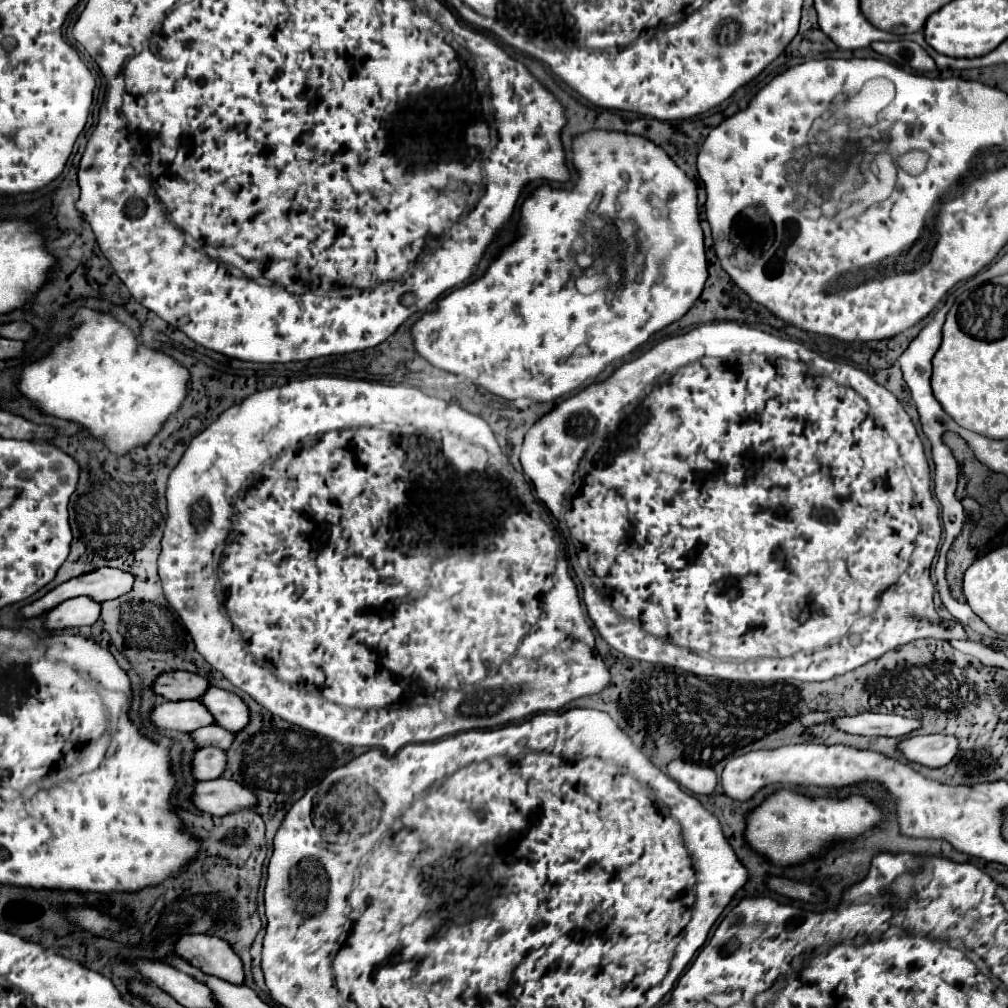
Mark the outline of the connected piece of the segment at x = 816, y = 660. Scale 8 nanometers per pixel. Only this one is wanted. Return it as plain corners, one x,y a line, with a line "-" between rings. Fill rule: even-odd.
737,321
698,325
685,335
665,339
663,343
656,345
658,342
654,341
652,344
641,347
639,350
643,352
640,354
638,351
637,359
623,363
607,381
589,385
581,393
569,397
551,413
541,417
525,435
523,449
521,449
523,471
533,481
537,497
549,507
549,511
558,522
561,535
563,533
566,539
568,561
583,587
582,601
587,605
587,613
595,629
599,631
599,635
613,649
621,651
625,657
651,661
659,665
671,665
687,673
691,671
699,677
725,677
739,684
754,684
779,683
779,681
791,681
791,679
801,682
829,681
915,639
927,639
927,637
943,639
943,641
967,639
963,629
945,631
945,623
941,625
941,617
937,615
933,605
935,587
931,583
929,569
941,541
939,507
929,489
932,477
929,475
929,463
925,459
921,439
917,437
909,415
905,413
905,409
901,407
901,403
891,391
875,383
865,371
855,369
853,365
835,363
819,357
817,353
807,349
813,347
807,347
799,340
779,339
-
593,439
597,439
595,445
591,445
-
823,469
829,471
831,481
825,477
-
813,578
824,581
825,585
821,587
821,591
813,591
-
805,591
813,591
813,595
805,599
-
801,607
809,607
811,613
801,615

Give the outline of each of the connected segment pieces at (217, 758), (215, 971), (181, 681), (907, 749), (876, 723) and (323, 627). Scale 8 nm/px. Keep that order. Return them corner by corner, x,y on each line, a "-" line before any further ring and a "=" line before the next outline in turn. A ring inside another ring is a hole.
207,747
207,749
195,751
191,761
191,773
199,781
217,779
223,771
223,765
225,765
225,753
221,749
=
181,935
175,943
179,957
197,965
207,975
225,979
229,983
243,983
243,965
241,959
233,953
229,943
213,935
=
171,671
161,673
153,681
153,693
161,695
167,701
181,701
181,699
199,699
199,697
185,697
185,695
203,695
207,689
207,681
199,675
187,671
=
917,735
903,739
897,749
911,763
925,767
943,767
957,753
957,739
951,735
=
859,713
855,717
837,717
831,723
845,733
853,735
883,735
883,737
903,737
919,727
919,721
905,719
899,715
881,715
881,713
=
323,375
297,379
283,387
257,391
247,399
243,399
243,403
237,403
227,411
223,411
217,421
213,421
205,431
201,431
193,439
193,443
189,443
185,455
169,475
169,483
165,491
167,523
161,539
161,553
157,559
163,595
167,603
175,609
175,613
181,617
199,655
203,655
203,659
213,669
223,673
223,677
229,679
235,687
251,695
269,713
293,725
305,727
317,735
325,735
327,739
331,737
341,745
381,747
387,755
393,755
397,749
401,749
408,743
433,743
457,735
459,731
503,725
537,711
559,711
563,705
567,705
573,699
603,691
603,687
609,685
609,671
603,659
595,653
595,635
581,609
577,587
569,575
567,561
565,559
557,561
555,532
543,519
545,515
543,505
533,497
529,483
521,473
515,471
507,455
505,461
501,461
501,469
495,471
497,459
493,459
493,455
497,455
497,451
499,451
499,443
495,441
491,429
481,417
463,411
459,405
449,405
443,399
423,395
417,387
385,385
385,383
363,381
363,379
-
457,435
475,445
465,443
-
491,473
495,475
495,479
487,481
-
443,507
445,507
445,517
441,517
-
217,587
221,587
221,595
225,595
225,603
219,603
-
469,653
471,657
479,657
479,653
491,657
489,667
487,669
479,665
471,667
-
447,685
451,685
453,689
461,689
469,685
473,687
469,687
469,691
447,691
449,689
-
489,691
501,693
501,699
507,703
501,703
499,707
495,707
495,711
477,711
477,715
469,713
465,701
481,703
481,705
497,701
487,695

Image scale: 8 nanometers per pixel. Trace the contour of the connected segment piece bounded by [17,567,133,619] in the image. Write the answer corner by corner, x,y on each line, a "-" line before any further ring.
103,567
103,569
97,569
93,573
85,573
77,579
69,579
67,583
49,591
41,599
19,609
17,617
19,619
41,617
43,613
51,611
53,607
61,605
63,601
73,599
73,597
83,597
83,595
87,595
89,599
95,599
97,603
117,599
117,597
125,595
125,591
129,591
131,583
133,583
133,577
129,573

